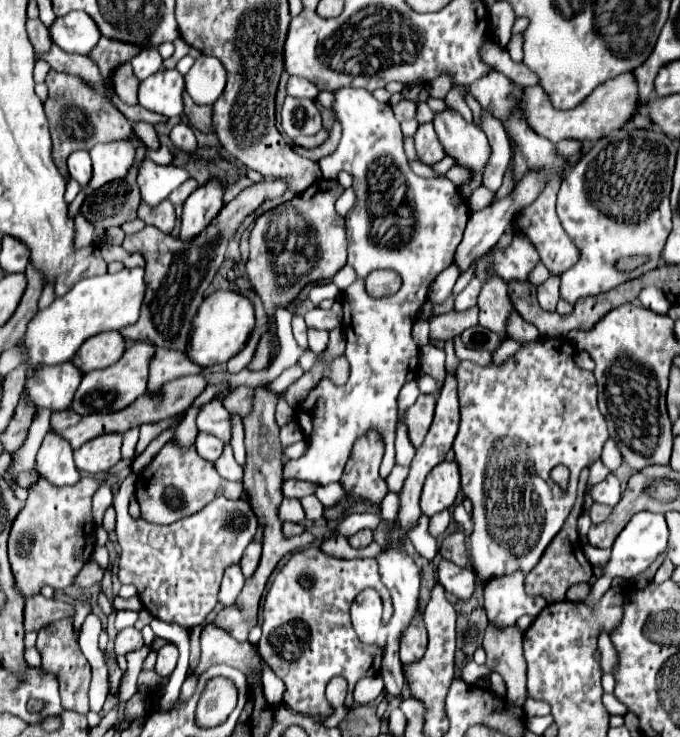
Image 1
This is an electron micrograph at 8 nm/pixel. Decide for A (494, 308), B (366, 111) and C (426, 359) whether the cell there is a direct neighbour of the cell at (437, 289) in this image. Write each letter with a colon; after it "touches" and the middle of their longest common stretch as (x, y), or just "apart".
A: apart
B: touches (434, 278)
C: apart

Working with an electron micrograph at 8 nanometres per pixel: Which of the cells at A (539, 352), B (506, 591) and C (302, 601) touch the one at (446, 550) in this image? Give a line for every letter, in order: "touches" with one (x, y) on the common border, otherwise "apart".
A: touches (468, 554)
B: apart
C: apart

